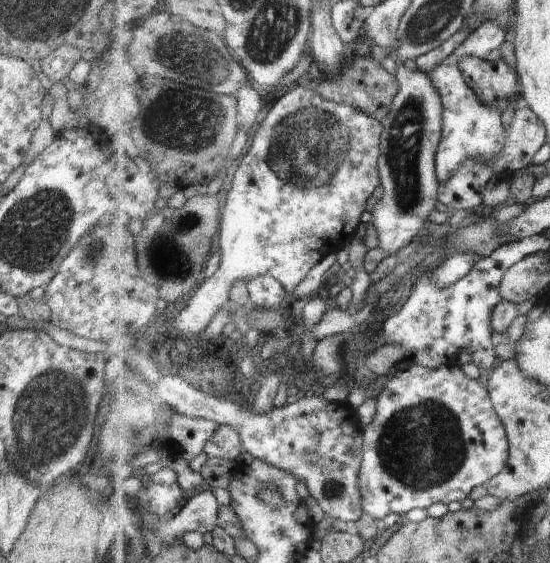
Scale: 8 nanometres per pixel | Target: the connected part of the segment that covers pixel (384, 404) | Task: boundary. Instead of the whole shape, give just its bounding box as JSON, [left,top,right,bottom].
[360,364,511,520]

